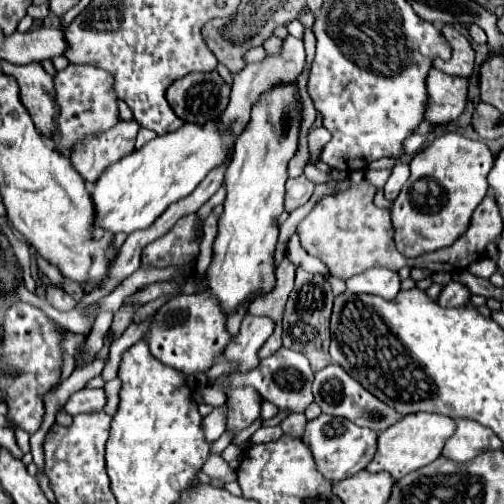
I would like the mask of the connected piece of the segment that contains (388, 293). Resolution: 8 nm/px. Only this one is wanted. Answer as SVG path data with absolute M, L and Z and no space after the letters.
M369 269L361 275L347 279L347 291L351 293L371 293L383 299L393 299L401 289L401 277L391 269Z

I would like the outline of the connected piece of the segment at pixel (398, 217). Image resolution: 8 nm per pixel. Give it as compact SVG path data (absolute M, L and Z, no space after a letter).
M445 133L417 153L409 167L411 177L391 205L391 221L397 249L405 257L419 257L451 245L467 231L471 213L487 195L487 173L493 167L493 155L485 143Z

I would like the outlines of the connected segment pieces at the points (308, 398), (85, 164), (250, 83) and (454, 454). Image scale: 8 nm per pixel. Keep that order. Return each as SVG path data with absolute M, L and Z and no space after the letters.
M281 347L273 357L263 359L261 367L257 367L257 371L251 371L249 375L245 375L245 383L257 387L261 397L265 401L277 405L279 411L303 413L305 407L313 403L313 393L311 393L313 371L311 371L309 359L305 359L305 355L301 355L301 353L295 353L285 347Z
M121 121L117 123L117 127L103 131L101 135L97 135L97 139L89 141L87 145L73 147L71 163L75 171L89 185L93 185L109 165L117 163L117 159L133 151L137 131L139 131L137 121Z
M287 35L283 39L283 45L281 45L281 51L277 55L267 55L263 61L259 63L253 63L253 65L247 65L243 71L239 71L237 75L233 75L233 89L231 89L231 101L227 105L227 109L223 111L223 117L221 117L221 123L223 127L231 125L235 135L239 135L241 127L247 123L249 119L249 107L253 105L253 101L257 101L263 93L271 91L273 87L279 87L279 85L285 85L285 83L295 83L297 77L301 75L305 67L305 49L303 49L303 41L293 37L293 35Z
M455 417L455 433L445 441L445 457L453 461L469 461L481 451L503 449L501 439L487 427L463 417Z

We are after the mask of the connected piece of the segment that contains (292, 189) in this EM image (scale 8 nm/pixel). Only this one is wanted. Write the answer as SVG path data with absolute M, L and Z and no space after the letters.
M305 175L295 179L287 179L287 195L285 195L285 209L291 213L297 207L305 205L315 191L315 183L309 181Z

